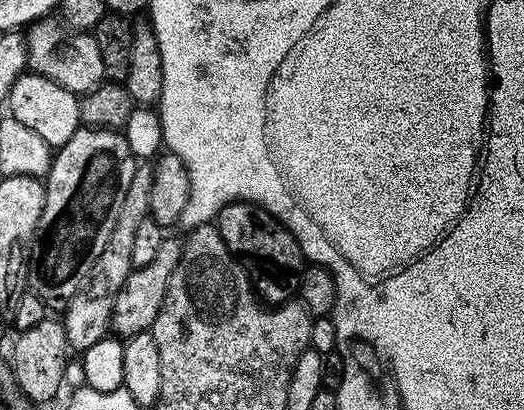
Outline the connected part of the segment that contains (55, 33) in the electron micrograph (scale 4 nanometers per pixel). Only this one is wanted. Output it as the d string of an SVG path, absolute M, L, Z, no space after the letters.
M50 16L41 17L27 29L28 68L70 92L83 94L94 91L106 80L95 35L85 31L67 32L58 20L57 23L52 19Z

